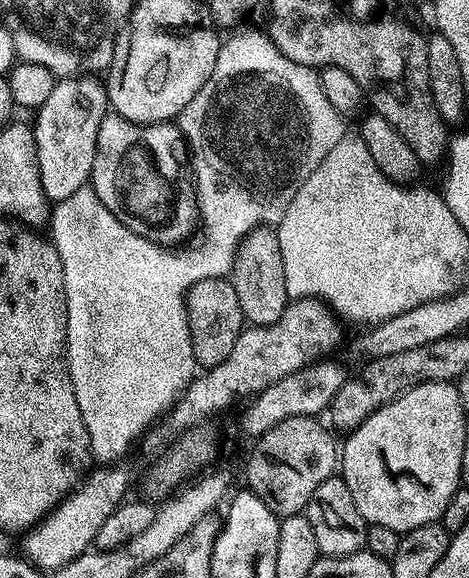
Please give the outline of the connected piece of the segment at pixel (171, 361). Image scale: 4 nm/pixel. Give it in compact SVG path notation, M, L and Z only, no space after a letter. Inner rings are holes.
M260 31L260 33L236 33L232 38L225 40L221 44L218 51L218 59L214 63L214 71L210 71L210 79L206 79L206 83L202 83L202 91L198 91L198 95L194 95L194 99L190 99L190 103L186 103L184 110L180 112L178 124L180 132L186 142L187 148L190 150L190 169L194 174L194 188L196 190L196 203L198 206L198 221L202 226L202 233L204 229L204 242L201 245L196 245L193 249L184 249L188 247L172 248L163 245L156 245L150 239L142 239L142 235L134 235L134 231L130 231L125 227L119 219L114 216L106 215L104 204L98 199L98 195L91 187L83 187L74 191L69 198L62 199L55 202L54 208L50 213L50 240L55 245L58 255L62 259L62 271L64 272L64 290L66 291L66 303L68 304L68 347L66 350L66 360L68 363L68 374L72 380L74 387L74 395L78 399L78 411L82 411L82 419L86 423L86 431L90 435L90 448L92 449L93 458L100 463L116 463L120 456L131 447L132 444L139 442L144 434L149 429L153 428L167 414L168 410L179 401L180 396L183 395L185 389L192 382L193 377L197 376L198 366L196 364L196 356L194 355L194 347L192 346L192 336L190 335L190 327L188 326L188 312L186 311L186 296L188 289L195 281L201 281L207 277L223 277L227 278L232 272L232 264L235 261L236 249L242 240L252 229L258 226L275 226L282 219L282 215L286 211L286 207L290 207L290 199L294 199L294 195L298 195L298 187L302 187L302 183L306 179L310 179L310 171L314 171L314 167L318 167L318 163L322 163L322 159L326 159L326 155L330 155L330 151L346 136L346 129L344 129L344 121L341 110L335 109L330 103L330 99L326 99L326 95L320 90L320 75L317 70L313 69L311 65L303 65L302 63L294 63L294 59L286 59L286 55L282 55L282 51L278 51L278 47L274 47L274 43L268 38L267 32Z

